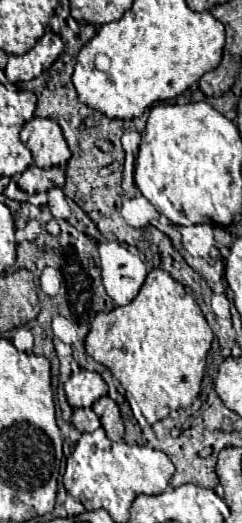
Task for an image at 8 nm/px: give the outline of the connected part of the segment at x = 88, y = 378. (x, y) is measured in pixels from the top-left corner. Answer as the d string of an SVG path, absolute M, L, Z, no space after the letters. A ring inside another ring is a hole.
M80 369L78 373L72 373L70 379L64 385L66 391L66 399L70 403L70 407L92 407L92 403L106 395L108 385L104 383L104 379L94 373L94 371L86 371Z

